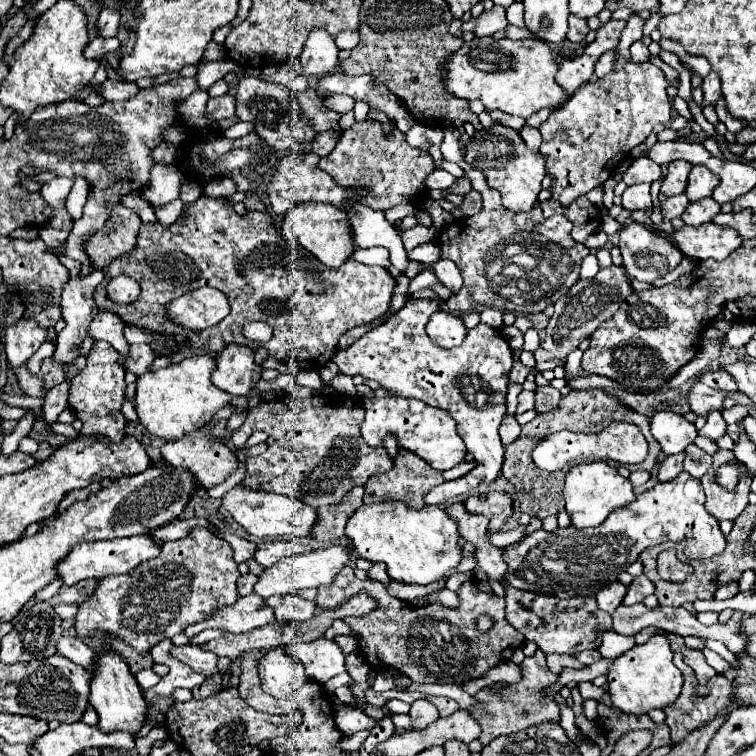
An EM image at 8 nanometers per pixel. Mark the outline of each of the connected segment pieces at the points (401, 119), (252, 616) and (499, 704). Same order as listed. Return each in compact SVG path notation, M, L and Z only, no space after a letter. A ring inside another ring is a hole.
M333 73L319 79L319 89L327 93L345 93L351 95L355 101L365 101L373 111L385 113L391 121L397 123L399 131L409 131L415 123L415 119L407 113L407 109L389 93L387 85L381 85L379 81L373 81L373 77L353 77L347 73Z
M251 593L247 597L241 597L235 605L215 611L207 621L187 627L185 635L193 639L197 633L201 633L203 629L209 629L209 627L221 627L229 633L245 633L245 631L257 629L261 625L269 625L273 621L275 621L273 609L265 605L265 599Z
M537 649L535 655L525 657L525 661L521 663L521 673L523 673L523 681L521 683L508 684L501 691L502 696L493 693L491 686L486 686L485 689L481 689L475 695L479 701L483 701L487 705L485 709L471 709L471 715L481 723L483 731L479 735L479 741L483 745L491 743L499 735L511 735L511 733L527 729L529 725L541 723L541 721L553 721L553 723L561 721L559 705L553 701L553 697L541 697L541 689L557 681L557 675L549 673L549 669L545 665L545 653L541 653Z

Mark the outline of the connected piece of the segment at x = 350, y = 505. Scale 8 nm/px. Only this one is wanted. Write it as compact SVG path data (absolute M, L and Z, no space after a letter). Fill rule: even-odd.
M353 487L337 505L317 509L319 523L313 527L311 535L327 545L341 541L345 535L345 521L353 515L353 511L357 511L363 505L363 495L363 487Z

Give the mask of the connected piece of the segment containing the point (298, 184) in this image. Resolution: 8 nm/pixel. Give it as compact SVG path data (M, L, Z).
M307 153L303 157L287 155L281 161L281 165L277 167L277 171L269 183L269 201L277 215L289 213L289 209L293 209L299 203L329 203L329 205L335 205L337 209L343 207L343 203L347 199L347 191L343 187L339 187L327 173L323 173L323 169L319 169L317 163L319 163L317 155L313 155L313 153Z

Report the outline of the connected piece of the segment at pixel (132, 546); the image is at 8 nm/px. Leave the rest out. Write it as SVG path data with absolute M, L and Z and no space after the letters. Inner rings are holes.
M137 535L137 537L123 537L117 541L93 541L93 543L79 543L75 545L75 549L61 559L55 565L57 577L63 581L63 585L73 585L77 581L83 579L91 579L91 577L107 577L107 575L121 575L121 573L129 573L133 571L139 563L149 561L153 557L159 555L159 547L157 543L149 537L149 535Z

